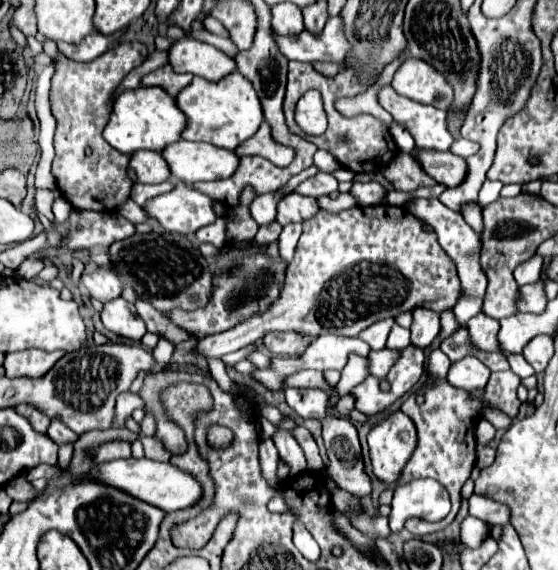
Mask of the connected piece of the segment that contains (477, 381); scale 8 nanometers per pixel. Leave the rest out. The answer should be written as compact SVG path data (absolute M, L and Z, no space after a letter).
M466 356L454 364L450 364L448 368L448 382L454 388L462 388L462 390L478 390L484 388L488 382L490 370L474 356Z

